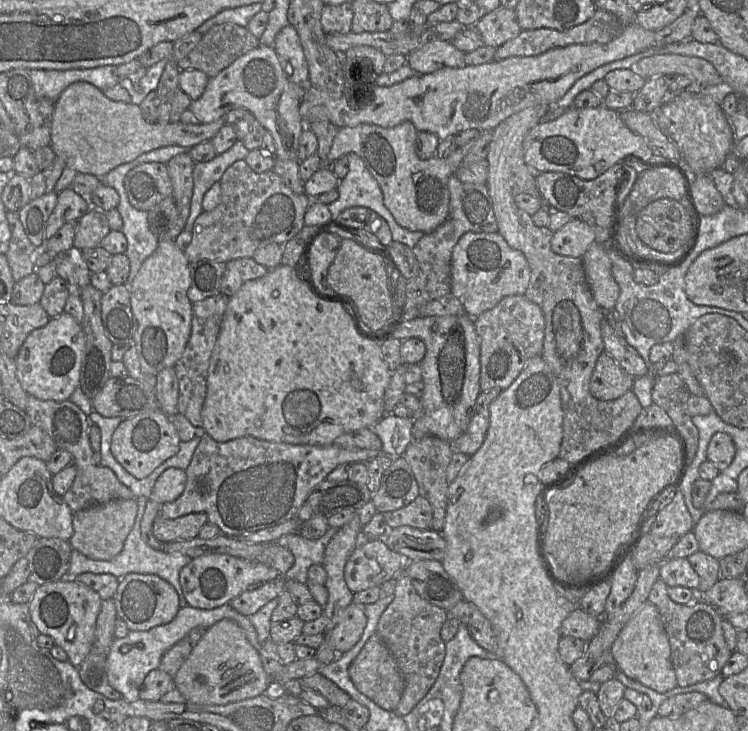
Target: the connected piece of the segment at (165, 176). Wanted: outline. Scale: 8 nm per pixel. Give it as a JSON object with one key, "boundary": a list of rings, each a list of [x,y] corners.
{"boundary":[[[150,162],[132,169],[124,179],[130,204],[143,211],[150,211],[172,192],[167,165]]]}

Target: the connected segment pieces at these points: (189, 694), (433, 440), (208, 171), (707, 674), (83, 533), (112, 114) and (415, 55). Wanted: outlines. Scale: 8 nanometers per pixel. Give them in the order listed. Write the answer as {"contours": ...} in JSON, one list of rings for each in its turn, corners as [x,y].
{"contours":[[[[222,619],[205,631],[173,678],[175,688],[184,696],[186,702],[202,705],[225,705],[263,694],[272,682],[282,684],[290,679],[302,679],[315,674],[323,666],[315,657],[296,658],[291,663],[283,665],[282,669],[276,674],[269,675],[263,669],[259,651],[247,640],[238,624],[231,619]]],[[[425,436],[421,439],[413,440],[403,454],[417,480],[419,495],[426,498],[433,507],[433,518],[430,529],[437,532],[442,532],[445,524],[450,485],[447,480],[447,468],[454,452],[453,442],[442,440],[436,436]]],[[[237,140],[229,150],[217,154],[212,160],[194,164],[193,195],[184,230],[192,232],[196,218],[203,212],[202,201],[205,193],[215,182],[220,181],[229,166],[238,160],[244,160],[249,151],[241,141]]],[[[661,578],[653,584],[647,601],[655,605],[668,636],[671,661],[679,686],[686,687],[721,674],[732,651],[729,650],[722,630],[723,615],[705,601],[696,600],[692,604],[678,604],[667,593],[668,586]]],[[[132,499],[114,500],[73,513],[74,533],[70,539],[72,548],[93,560],[111,560],[123,550],[134,526],[137,512],[136,500]]],[[[78,81],[70,84],[63,90],[55,102],[50,147],[57,157],[65,161],[67,168],[74,169],[78,173],[89,173],[103,178],[116,167],[131,162],[140,155],[154,149],[169,145],[192,148],[204,141],[211,140],[225,124],[223,119],[218,119],[213,123],[199,125],[185,124],[181,121],[151,123],[145,120],[139,105],[133,104],[132,102],[124,103],[111,100],[96,86],[88,82]]],[[[451,41],[428,42],[406,57],[406,63],[419,74],[430,74],[444,68],[466,66],[465,52],[457,49]]]]}

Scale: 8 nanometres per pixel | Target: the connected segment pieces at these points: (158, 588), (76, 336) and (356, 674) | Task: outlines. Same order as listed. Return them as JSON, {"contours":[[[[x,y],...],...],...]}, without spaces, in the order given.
{"contours":[[[[130,573],[119,580],[114,596],[117,615],[126,622],[130,631],[147,631],[167,624],[180,609],[175,588],[157,575]]],[[[66,312],[51,318],[44,327],[35,329],[27,336],[15,357],[21,387],[39,400],[69,400],[79,384],[84,350],[85,334],[81,323]]],[[[376,632],[370,636],[349,667],[349,676],[355,687],[379,707],[396,711],[405,682],[398,665],[382,637]]]]}

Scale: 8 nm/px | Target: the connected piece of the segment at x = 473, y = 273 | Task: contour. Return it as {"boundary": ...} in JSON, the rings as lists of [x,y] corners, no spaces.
{"boundary":[[[498,232],[463,234],[453,248],[451,272],[451,293],[460,301],[465,313],[471,318],[477,318],[493,309],[507,296],[524,295],[531,276],[524,254],[511,248]]]}

